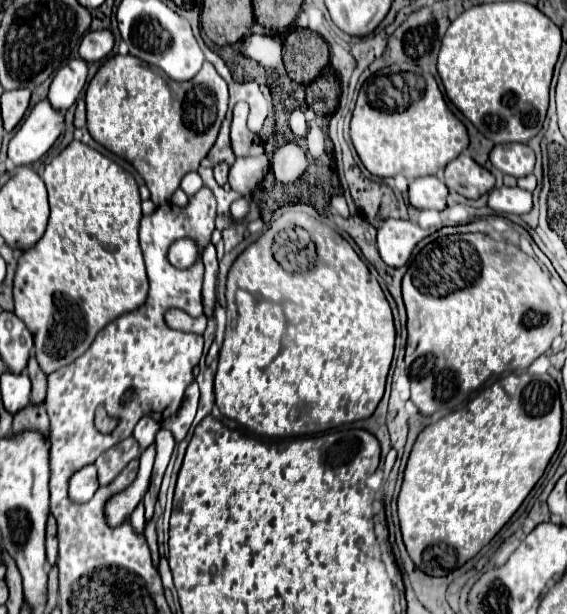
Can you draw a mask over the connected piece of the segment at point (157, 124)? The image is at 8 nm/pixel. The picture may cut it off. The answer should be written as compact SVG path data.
M126 54L126 56L110 56L96 76L90 80L86 90L86 108L88 108L88 132L92 138L114 152L116 156L128 160L138 174L146 180L150 190L150 200L160 206L170 202L170 196L178 188L184 174L198 170L202 158L214 146L222 120L226 116L229 103L229 91L224 78L216 72L216 68L204 62L202 70L188 82L176 82L163 74L163 71L144 64L142 60Z

